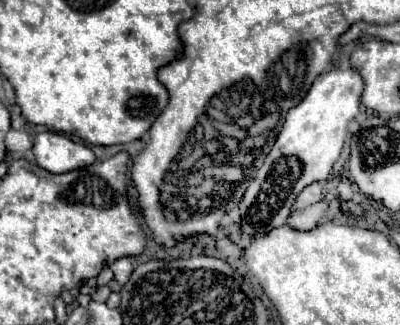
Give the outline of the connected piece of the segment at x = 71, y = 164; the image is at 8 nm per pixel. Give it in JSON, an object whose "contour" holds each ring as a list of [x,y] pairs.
{"contour":[[[57,132],[37,134],[33,144],[33,154],[37,166],[53,174],[71,172],[77,168],[91,166],[95,162],[95,154],[91,148],[77,144]]]}

